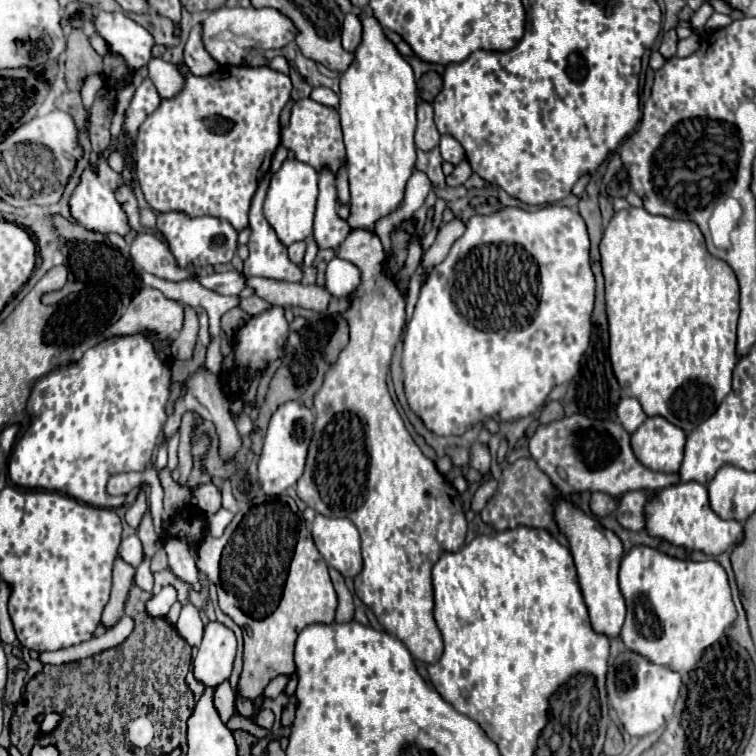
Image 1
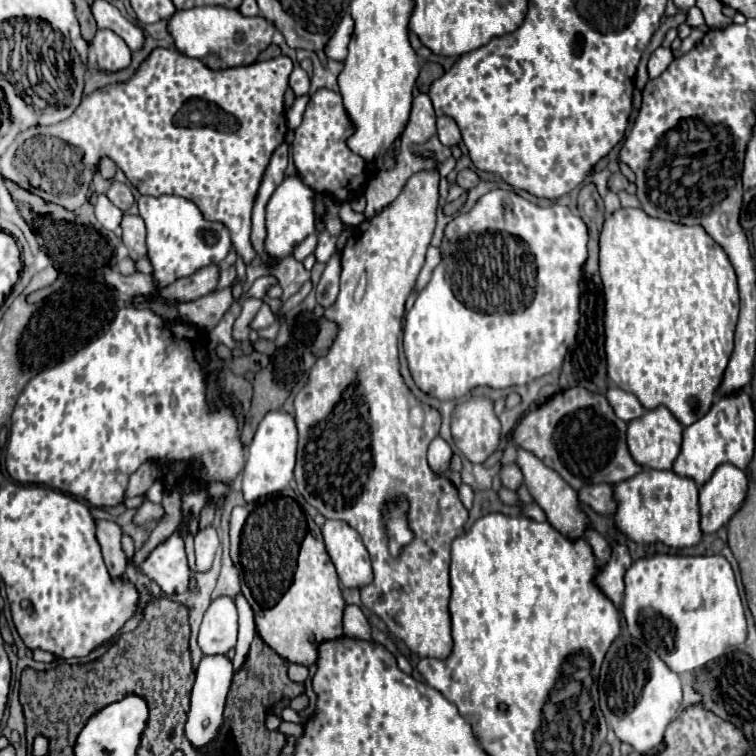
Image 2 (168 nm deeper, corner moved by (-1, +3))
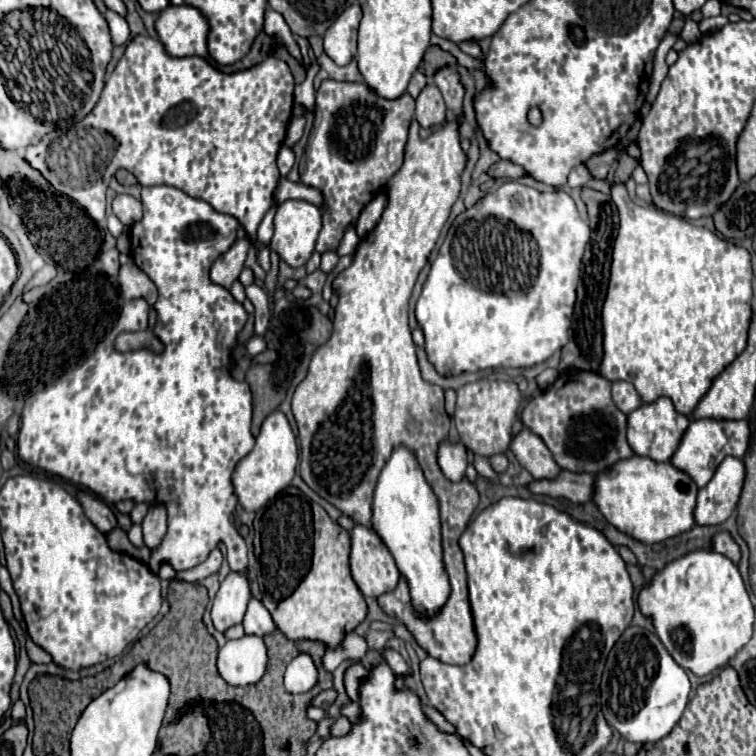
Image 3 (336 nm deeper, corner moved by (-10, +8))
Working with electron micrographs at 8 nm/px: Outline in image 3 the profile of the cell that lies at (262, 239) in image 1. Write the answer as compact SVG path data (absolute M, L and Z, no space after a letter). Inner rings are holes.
M282 146L280 154L278 154L278 170L280 170L280 174L288 174L292 166L294 166L294 150L290 146Z

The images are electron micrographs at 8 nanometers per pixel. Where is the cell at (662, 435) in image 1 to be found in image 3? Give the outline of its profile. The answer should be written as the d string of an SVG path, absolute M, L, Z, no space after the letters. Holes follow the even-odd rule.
M658 398L652 404L642 404L628 414L628 444L638 456L652 458L656 462L668 462L678 450L682 436L690 424L690 418L676 412L670 398Z

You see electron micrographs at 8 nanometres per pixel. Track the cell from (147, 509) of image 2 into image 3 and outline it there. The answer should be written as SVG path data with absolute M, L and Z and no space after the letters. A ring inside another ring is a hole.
M84 492L78 494L78 500L80 500L80 504L82 504L86 516L90 518L90 522L92 522L102 534L108 534L110 530L114 530L114 528L118 526L114 512L112 512L102 500L98 500L98 498L90 496L90 494L84 494Z

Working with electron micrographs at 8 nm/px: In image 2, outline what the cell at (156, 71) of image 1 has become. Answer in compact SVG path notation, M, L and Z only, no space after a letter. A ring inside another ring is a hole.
M99 29L91 41L97 67L103 71L117 71L131 63L131 50L121 37L109 29ZM125 57L125 59L123 59Z

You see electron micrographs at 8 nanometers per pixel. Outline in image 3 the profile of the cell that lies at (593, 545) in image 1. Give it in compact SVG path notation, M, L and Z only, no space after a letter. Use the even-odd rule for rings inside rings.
M524 428L512 440L510 450L516 454L518 462L534 476L534 480L556 480L562 472L542 438L534 436L528 428Z

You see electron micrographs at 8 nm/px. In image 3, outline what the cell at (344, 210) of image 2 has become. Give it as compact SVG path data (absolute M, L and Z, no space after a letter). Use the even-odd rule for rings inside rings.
M350 224L350 226L346 228L346 234L344 234L344 238L342 238L342 242L340 242L340 246L338 246L336 252L338 252L340 256L344 256L344 254L352 254L352 252L356 250L358 242L360 242L360 238L356 236L354 224Z

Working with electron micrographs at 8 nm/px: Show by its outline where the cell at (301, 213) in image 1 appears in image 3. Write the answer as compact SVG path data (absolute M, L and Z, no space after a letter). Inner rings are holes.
M286 200L276 210L270 246L288 266L304 266L314 252L320 228L322 212L318 206L304 200Z

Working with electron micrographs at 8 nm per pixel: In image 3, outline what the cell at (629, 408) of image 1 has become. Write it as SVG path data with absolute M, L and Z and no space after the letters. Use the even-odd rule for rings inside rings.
M612 382L612 398L624 414L634 412L642 404L640 394L636 392L632 382Z

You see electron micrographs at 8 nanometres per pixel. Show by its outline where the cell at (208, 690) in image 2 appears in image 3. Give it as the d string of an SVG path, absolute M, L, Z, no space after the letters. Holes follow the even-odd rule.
M260 636L228 640L218 650L218 674L230 686L256 684L266 670L266 648Z

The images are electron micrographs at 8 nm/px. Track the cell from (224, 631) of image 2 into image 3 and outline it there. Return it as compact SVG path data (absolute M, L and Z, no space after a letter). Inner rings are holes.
M230 572L228 578L220 584L220 590L212 604L212 622L218 632L226 632L228 628L242 624L246 614L246 604L250 600L248 580L240 572Z

